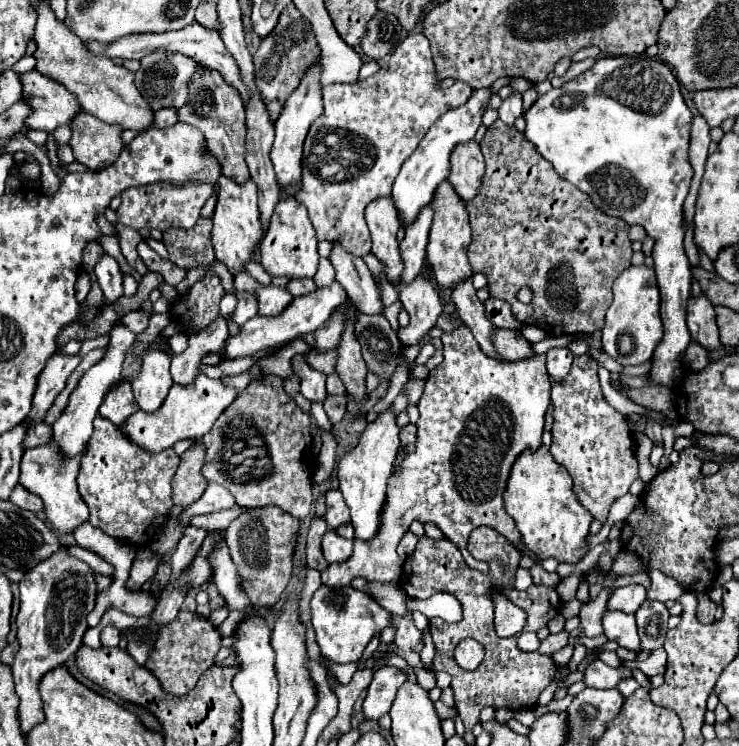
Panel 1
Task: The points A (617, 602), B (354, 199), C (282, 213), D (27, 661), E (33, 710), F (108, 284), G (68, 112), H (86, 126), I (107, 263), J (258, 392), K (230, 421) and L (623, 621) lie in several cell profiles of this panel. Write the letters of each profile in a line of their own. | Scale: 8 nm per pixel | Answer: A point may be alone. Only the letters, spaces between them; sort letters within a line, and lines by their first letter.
A
B
C
D E
F I
G
H
J K
L

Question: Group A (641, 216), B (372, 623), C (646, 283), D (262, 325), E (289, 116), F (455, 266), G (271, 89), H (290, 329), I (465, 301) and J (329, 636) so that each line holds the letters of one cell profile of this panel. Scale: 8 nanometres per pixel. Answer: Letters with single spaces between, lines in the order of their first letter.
A
B J
C
D H
E
F
G
I

